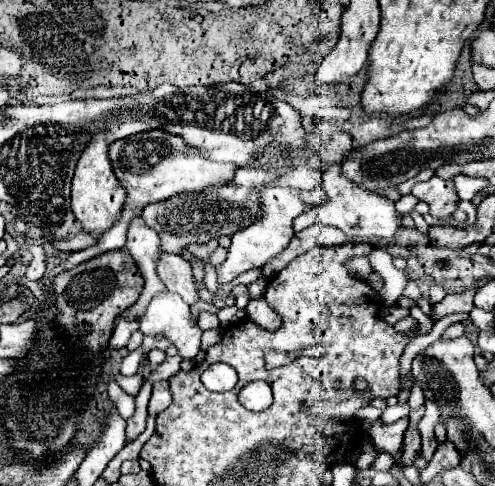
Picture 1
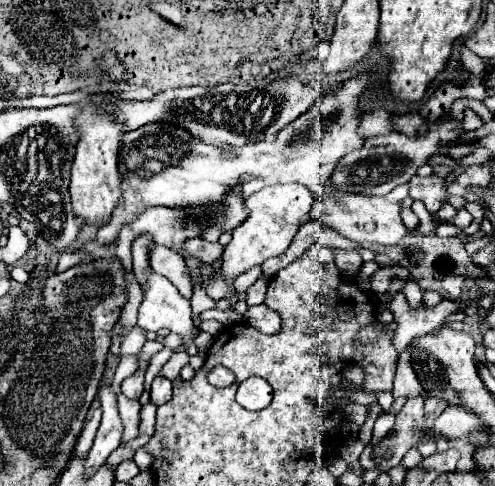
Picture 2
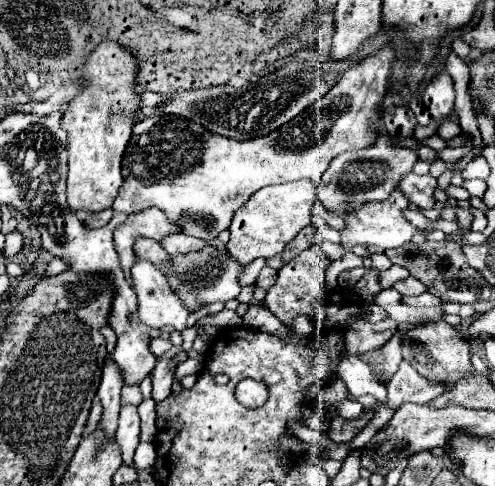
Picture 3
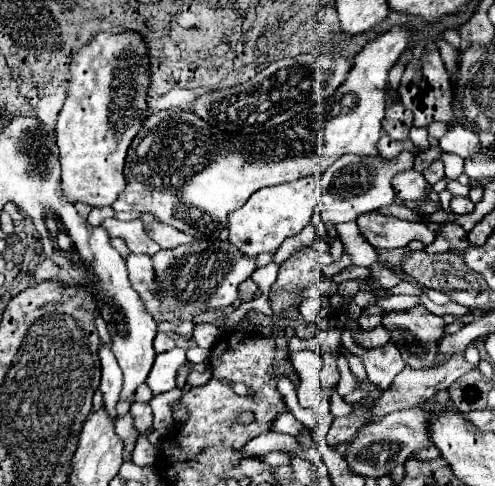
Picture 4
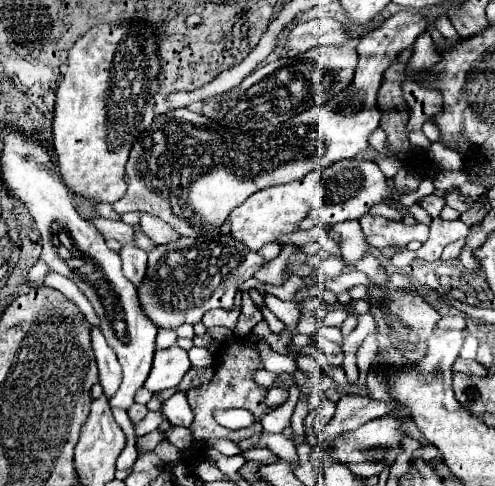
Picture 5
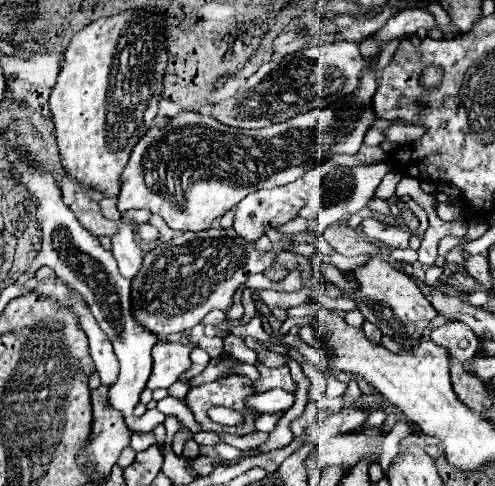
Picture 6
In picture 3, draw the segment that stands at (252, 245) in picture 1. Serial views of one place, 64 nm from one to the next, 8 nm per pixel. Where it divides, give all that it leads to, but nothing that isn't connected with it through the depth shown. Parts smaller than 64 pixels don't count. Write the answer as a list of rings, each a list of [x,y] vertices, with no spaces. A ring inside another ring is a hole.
[[[310,180],[260,188],[242,208],[236,210],[230,224],[230,248],[226,248],[226,252],[240,266],[246,266],[256,258],[272,258],[280,254],[286,244],[310,222],[310,208],[316,202],[316,192],[318,190]]]

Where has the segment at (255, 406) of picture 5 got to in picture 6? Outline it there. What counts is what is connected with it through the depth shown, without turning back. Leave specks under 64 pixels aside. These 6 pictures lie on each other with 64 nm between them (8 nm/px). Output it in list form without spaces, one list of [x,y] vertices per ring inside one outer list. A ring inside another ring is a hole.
[[[226,372],[224,376],[220,376],[218,380],[210,382],[210,384],[202,384],[202,386],[194,386],[190,388],[190,392],[186,394],[186,404],[190,406],[190,410],[194,412],[194,418],[196,422],[202,426],[204,432],[212,432],[212,434],[250,434],[256,430],[256,418],[260,416],[256,410],[252,410],[250,406],[246,406],[246,398],[254,396],[256,392],[252,392],[252,380],[242,376],[242,374],[236,374],[236,372]],[[212,406],[226,406],[226,408],[234,408],[238,412],[242,412],[246,416],[246,422],[242,426],[222,426],[222,424],[216,424],[208,418],[208,408]]]

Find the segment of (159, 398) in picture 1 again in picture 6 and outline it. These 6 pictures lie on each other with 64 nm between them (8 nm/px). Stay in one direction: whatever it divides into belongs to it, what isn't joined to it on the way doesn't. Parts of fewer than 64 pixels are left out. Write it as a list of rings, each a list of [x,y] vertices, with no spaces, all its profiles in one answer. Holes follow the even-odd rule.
[[[158,342],[152,350],[154,368],[146,388],[170,388],[190,368],[190,350],[192,346]]]

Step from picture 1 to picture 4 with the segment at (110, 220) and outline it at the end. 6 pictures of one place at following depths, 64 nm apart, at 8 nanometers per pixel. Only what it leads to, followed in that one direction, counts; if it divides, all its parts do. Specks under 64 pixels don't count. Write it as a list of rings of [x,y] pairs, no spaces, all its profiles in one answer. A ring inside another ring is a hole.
[[[138,32],[126,34],[96,34],[94,40],[84,46],[70,66],[70,82],[68,96],[60,110],[56,122],[56,140],[60,148],[62,162],[62,192],[68,202],[88,204],[88,206],[110,206],[118,194],[124,190],[124,158],[130,142],[140,132],[144,118],[148,118],[146,110],[146,90],[148,90],[148,46]]]

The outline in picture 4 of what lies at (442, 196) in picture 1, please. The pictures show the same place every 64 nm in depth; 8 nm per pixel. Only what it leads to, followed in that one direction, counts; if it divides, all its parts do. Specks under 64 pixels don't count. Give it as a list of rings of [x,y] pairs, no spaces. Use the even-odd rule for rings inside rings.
[[[406,170],[394,176],[392,180],[396,196],[404,200],[424,200],[426,194],[430,194],[432,184],[416,170]]]

